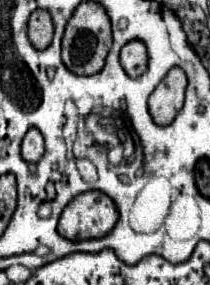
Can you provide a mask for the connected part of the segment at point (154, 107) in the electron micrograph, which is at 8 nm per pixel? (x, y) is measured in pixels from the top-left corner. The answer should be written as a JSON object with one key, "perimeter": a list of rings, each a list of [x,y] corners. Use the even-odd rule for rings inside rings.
{"perimeter":[[[174,66],[156,86],[148,100],[148,108],[156,124],[170,124],[174,120],[174,116],[184,106],[186,86],[188,86],[186,72],[178,66]]]}

